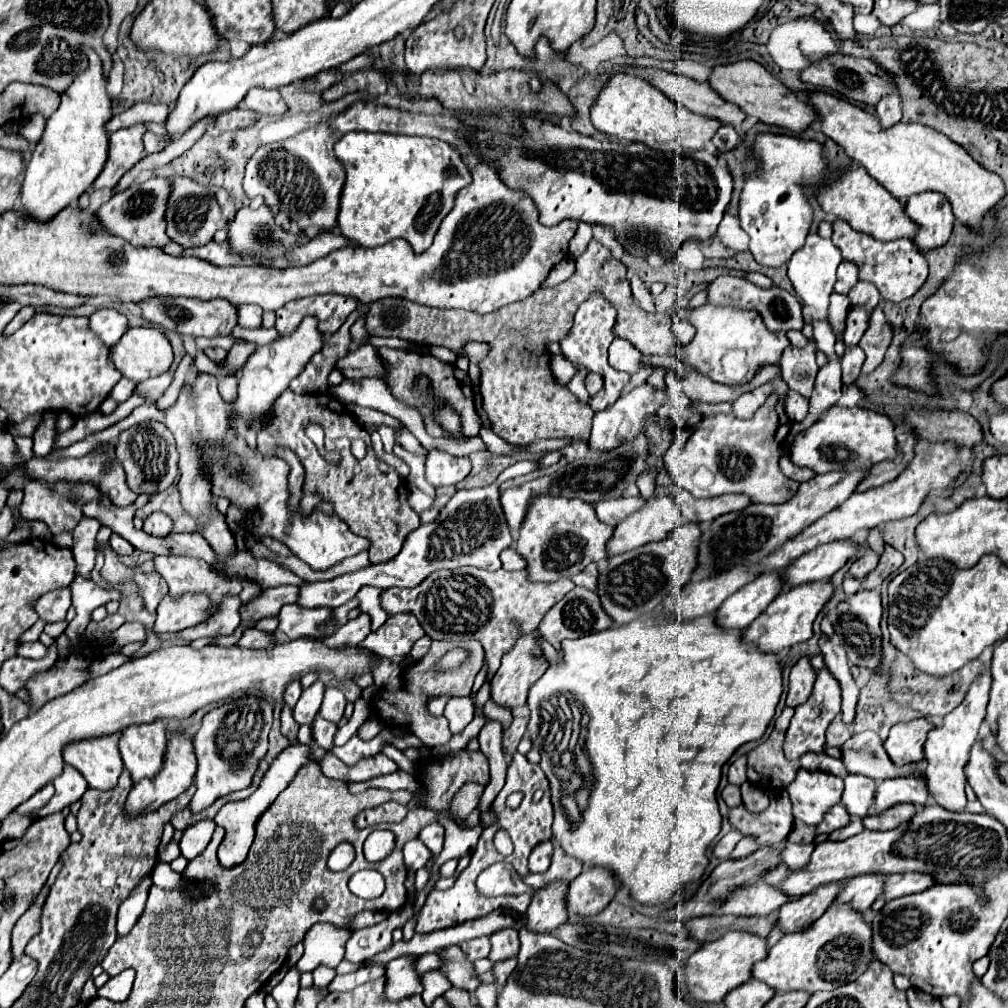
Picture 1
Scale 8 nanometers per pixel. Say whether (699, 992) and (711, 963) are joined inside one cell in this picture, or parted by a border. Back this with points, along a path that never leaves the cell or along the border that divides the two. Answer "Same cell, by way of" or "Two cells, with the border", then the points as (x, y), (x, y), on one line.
Same cell, by way of (704, 996)

